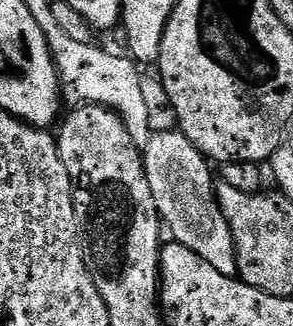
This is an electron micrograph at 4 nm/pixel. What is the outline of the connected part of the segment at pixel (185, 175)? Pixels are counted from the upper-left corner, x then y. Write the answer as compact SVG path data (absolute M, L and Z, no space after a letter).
M178 129L156 130L149 145L142 148L142 153L149 189L153 189L153 201L159 210L162 226L171 230L170 238L185 245L185 249L193 249L193 253L197 253L201 261L209 261L217 273L238 276L233 233L219 208L219 199L215 196L217 179L207 156L202 155L193 141Z

